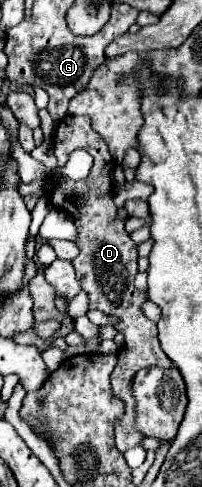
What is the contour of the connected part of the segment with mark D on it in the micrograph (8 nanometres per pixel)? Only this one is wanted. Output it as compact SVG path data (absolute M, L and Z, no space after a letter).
M65 116L63 120L59 120L59 124L57 124L57 128L55 128L55 140L53 140L53 144L55 144L55 156L57 156L57 160L59 160L61 166L65 166L69 154L71 154L73 150L77 150L77 148L83 148L83 150L87 150L87 152L93 156L91 172L89 172L89 176L87 176L83 182L71 182L71 180L67 180L67 178L51 178L51 182L53 182L51 204L57 206L57 208L65 208L65 210L73 216L73 222L75 222L75 226L77 226L77 230L79 230L77 246L79 246L81 252L79 252L79 256L73 260L73 268L75 268L75 272L77 272L77 280L79 280L83 292L87 292L87 296L89 296L89 308L91 308L91 310L97 308L97 310L103 310L105 314L113 314L113 316L119 316L119 318L121 318L121 322L115 324L115 328L117 328L119 332L123 332L125 344L123 344L123 348L121 348L119 354L117 354L117 366L115 366L111 374L110 384L113 386L113 394L119 396L119 398L125 402L125 410L127 410L127 412L125 412L123 420L119 422L119 426L115 428L115 432L117 432L117 434L115 434L115 446L117 446L121 452L127 452L129 448L141 444L141 440L145 438L145 436L133 426L135 406L137 406L137 400L135 400L133 394L131 394L133 376L135 376L137 370L141 370L141 368L149 368L149 366L171 368L173 364L171 364L171 360L165 356L165 352L163 352L161 346L159 346L159 340L157 340L157 324L153 324L153 322L141 312L141 304L147 300L147 294L145 294L145 292L139 292L139 290L135 288L133 282L125 282L125 284L119 282L119 286L117 286L117 276L135 276L135 274L137 274L137 246L135 246L135 242L129 238L129 234L125 232L123 220L115 220L115 218L113 218L113 214L117 212L117 206L115 206L115 202L113 202L113 186L111 186L111 178L109 178L109 176L111 176L109 168L113 168L113 158L111 158L111 154L109 154L109 150L107 150L105 140L91 128L91 118L85 118L85 116Z

